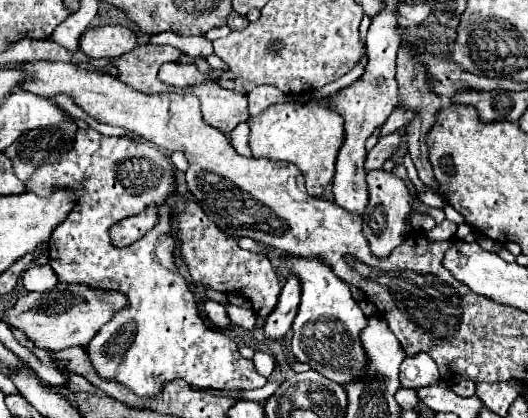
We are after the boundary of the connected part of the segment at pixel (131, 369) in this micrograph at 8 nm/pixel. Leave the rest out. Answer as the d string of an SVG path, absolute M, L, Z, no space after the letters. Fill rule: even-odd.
M93 128L79 130L73 150L65 154L61 162L55 162L53 166L41 166L41 170L37 170L37 174L27 182L27 188L31 188L39 196L49 194L55 186L73 188L77 194L75 208L69 212L65 222L57 226L49 240L49 264L55 270L57 278L61 282L87 282L91 286L121 290L129 298L129 306L121 310L121 314L115 314L113 322L105 324L87 346L87 356L101 378L115 380L133 390L137 396L157 396L163 390L163 386L175 378L183 378L195 388L215 390L251 390L263 388L267 384L267 378L255 372L253 362L245 360L239 354L237 344L227 334L217 334L215 330L209 330L203 324L197 312L197 300L193 292L189 290L185 278L177 274L173 262L175 240L171 236L169 210L161 206L165 198L171 192L175 192L175 180L173 168L161 150L157 150L149 142L139 142L129 136L111 138L99 134ZM151 202L161 206L161 222L157 224L157 228L153 228L149 234L145 234L145 238L137 240L127 248L115 248L109 240L109 226L125 216L141 212Z

